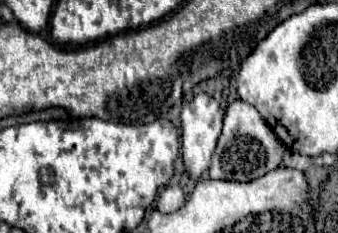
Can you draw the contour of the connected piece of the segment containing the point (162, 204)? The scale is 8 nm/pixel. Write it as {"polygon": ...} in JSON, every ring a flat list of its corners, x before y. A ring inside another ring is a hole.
{"polygon":[[168,186,164,192,160,192,158,198,158,210,168,214,168,212,176,212,186,204,186,194,182,190,182,186]]}

